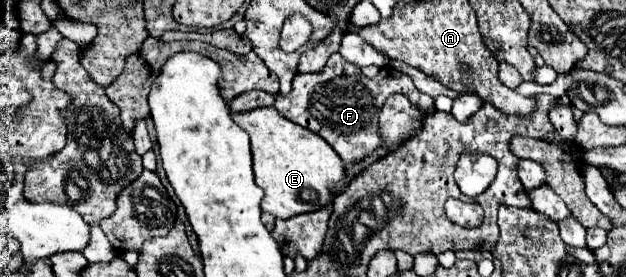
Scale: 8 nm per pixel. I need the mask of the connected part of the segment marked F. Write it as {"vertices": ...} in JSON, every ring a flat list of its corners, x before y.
{"vertices":[[333,53,325,69,319,73,297,73,291,93,287,97,277,95,275,107,289,121,321,135,345,165,355,165,381,147,381,133,377,127,377,93,403,93,413,105,419,107,421,113,431,113,435,109,435,99,421,93,409,75,403,75,401,71,387,65,381,67,377,77,369,79,361,73,359,67,345,61,339,53]]}

